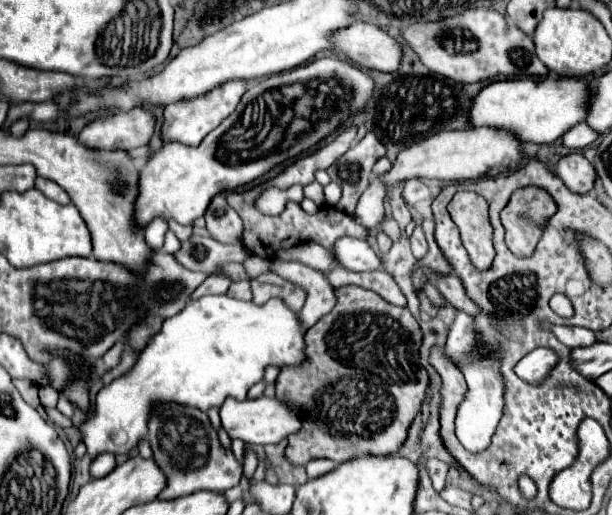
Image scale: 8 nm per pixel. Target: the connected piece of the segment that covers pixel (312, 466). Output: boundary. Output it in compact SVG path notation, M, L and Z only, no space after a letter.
M323 458L323 460L313 460L313 462L309 462L305 468L307 468L309 478L319 478L319 476L335 470L335 466L337 466L337 464L333 464L331 460L325 460L325 458Z

